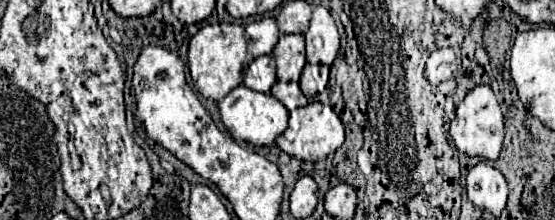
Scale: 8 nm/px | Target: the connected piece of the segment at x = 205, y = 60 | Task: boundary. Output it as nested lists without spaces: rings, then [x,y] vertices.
[[[236,23],[226,25],[204,25],[192,39],[188,49],[188,69],[192,81],[202,97],[220,103],[232,89],[242,85],[244,81],[244,65],[246,65],[246,35],[244,27]]]

